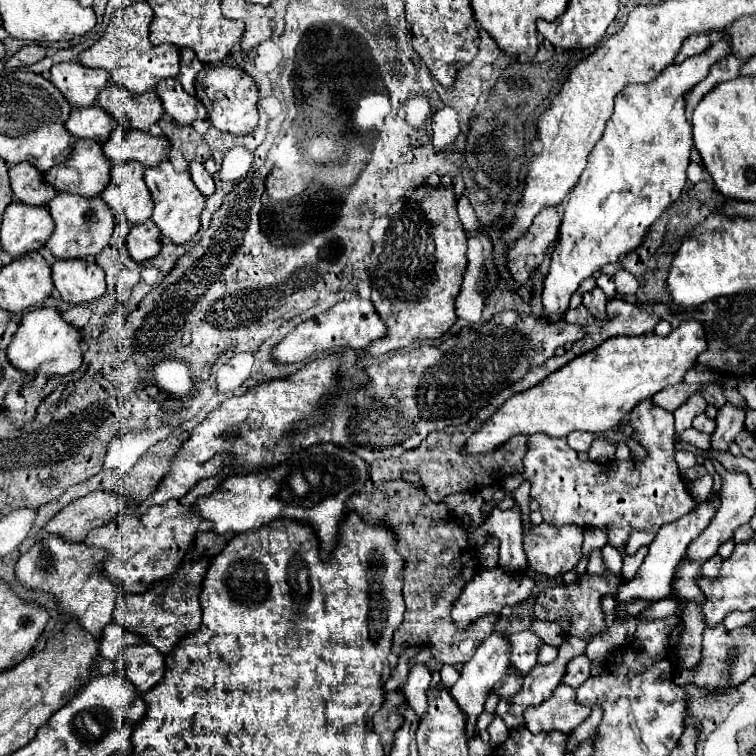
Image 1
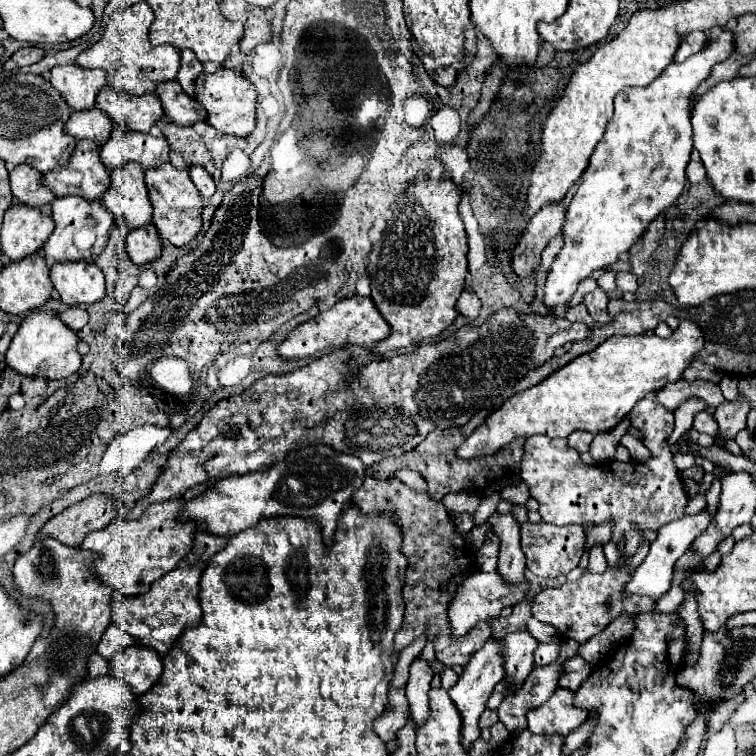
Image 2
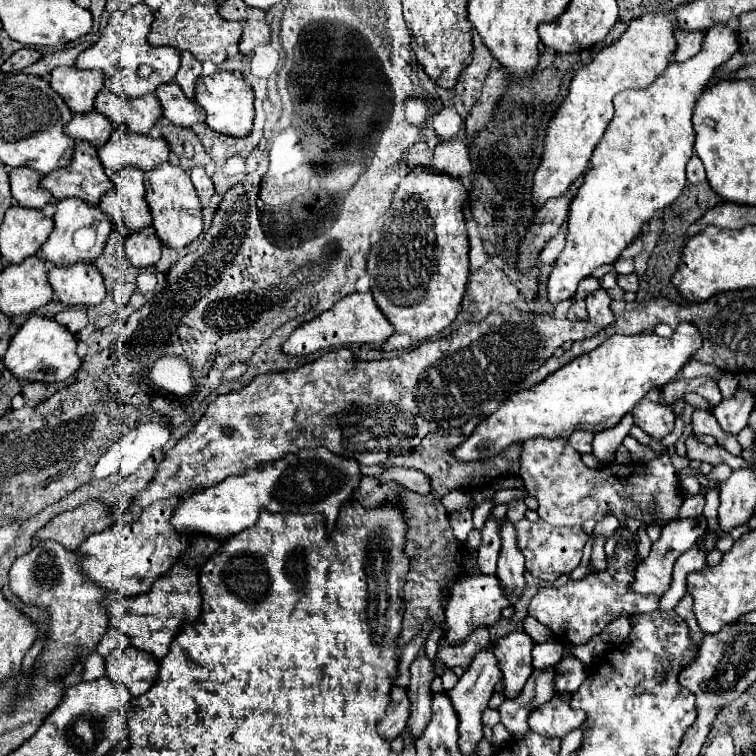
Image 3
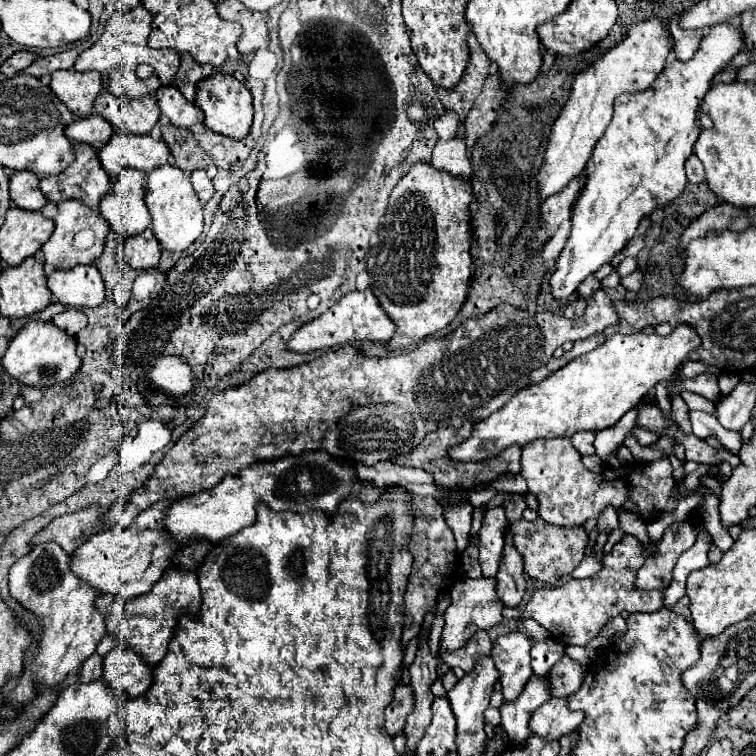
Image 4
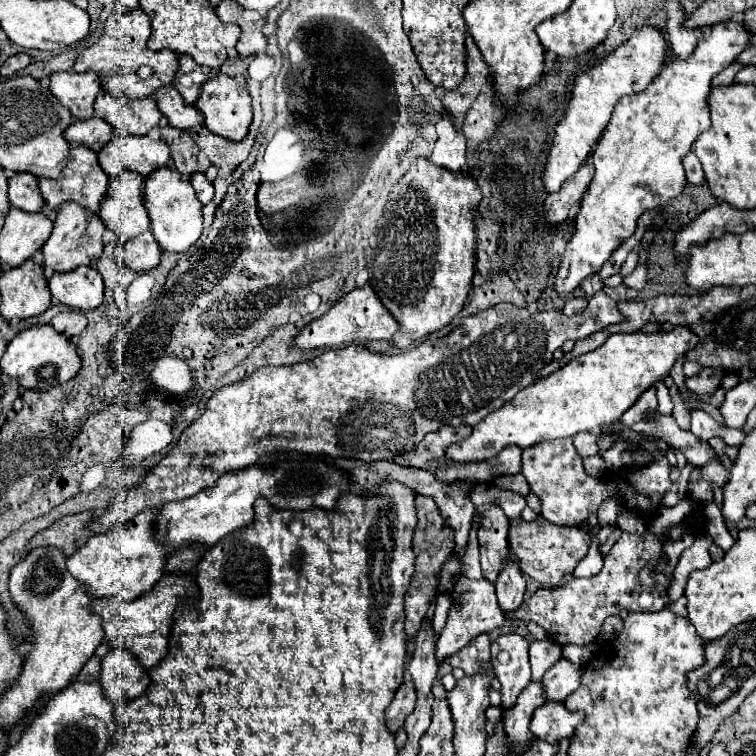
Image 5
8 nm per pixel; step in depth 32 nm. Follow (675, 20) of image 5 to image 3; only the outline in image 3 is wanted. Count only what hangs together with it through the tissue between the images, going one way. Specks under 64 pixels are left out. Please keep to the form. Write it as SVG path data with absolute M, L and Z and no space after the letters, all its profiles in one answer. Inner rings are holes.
M676 32L678 48L674 52L674 58L678 62L684 62L702 48L704 32Z

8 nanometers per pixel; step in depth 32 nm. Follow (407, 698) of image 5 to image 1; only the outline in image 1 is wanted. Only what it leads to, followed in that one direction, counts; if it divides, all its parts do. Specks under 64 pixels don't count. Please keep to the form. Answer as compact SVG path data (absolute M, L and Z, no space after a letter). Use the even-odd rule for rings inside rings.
M386 692L382 708L374 714L374 732L380 736L380 740L392 742L394 732L400 728L400 714L396 712L396 692Z

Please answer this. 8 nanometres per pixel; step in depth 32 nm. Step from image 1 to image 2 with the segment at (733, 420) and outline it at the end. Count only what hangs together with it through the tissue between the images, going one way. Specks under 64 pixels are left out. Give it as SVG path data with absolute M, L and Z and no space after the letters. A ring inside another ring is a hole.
M740 396L740 402L724 402L720 408L716 408L714 418L716 422L720 420L718 426L718 434L714 436L714 444L724 448L728 440L732 440L740 430L746 428L746 414L748 414L750 406L748 400L744 396Z

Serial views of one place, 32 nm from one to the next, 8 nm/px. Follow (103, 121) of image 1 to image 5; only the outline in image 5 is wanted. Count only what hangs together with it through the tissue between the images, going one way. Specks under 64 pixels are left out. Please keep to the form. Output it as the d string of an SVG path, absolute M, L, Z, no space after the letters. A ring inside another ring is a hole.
M88 118L88 120L76 120L64 130L64 138L70 144L84 144L88 148L94 148L96 152L108 144L112 136L112 126L102 118Z

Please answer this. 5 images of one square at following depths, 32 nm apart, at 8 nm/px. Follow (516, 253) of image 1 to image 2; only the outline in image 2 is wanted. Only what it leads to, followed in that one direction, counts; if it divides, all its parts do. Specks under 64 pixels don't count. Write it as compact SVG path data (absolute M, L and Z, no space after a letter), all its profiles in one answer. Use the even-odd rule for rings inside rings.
M548 204L542 208L524 230L524 236L518 240L512 252L512 270L518 278L530 276L542 258L542 250L552 238L560 234L564 222L564 204Z

